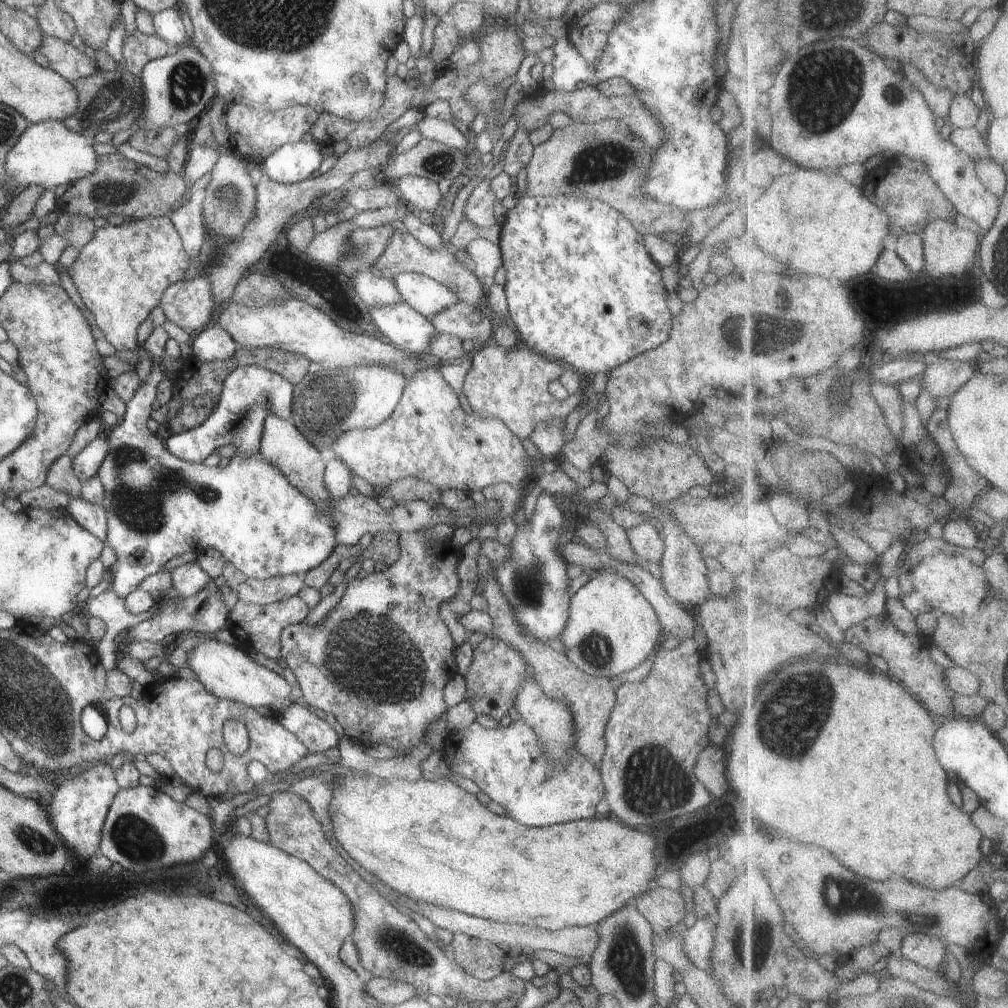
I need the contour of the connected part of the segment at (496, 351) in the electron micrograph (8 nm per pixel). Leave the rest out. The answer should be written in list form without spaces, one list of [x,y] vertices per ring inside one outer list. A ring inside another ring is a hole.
[[[520,344],[514,350],[501,348],[500,346],[484,346],[479,352],[474,354],[472,358],[472,367],[466,374],[463,393],[468,399],[468,404],[472,407],[472,411],[480,417],[493,417],[499,419],[517,438],[524,440],[534,432],[538,424],[542,422],[563,422],[566,416],[572,410],[579,408],[578,402],[576,406],[562,406],[562,400],[554,398],[549,391],[549,384],[560,378],[564,374],[564,364],[559,360],[536,354],[530,348]]]

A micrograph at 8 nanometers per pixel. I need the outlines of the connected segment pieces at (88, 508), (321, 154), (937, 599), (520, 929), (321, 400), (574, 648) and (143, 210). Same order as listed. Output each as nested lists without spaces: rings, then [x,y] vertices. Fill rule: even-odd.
[[[77,497],[71,498],[66,510],[79,526],[105,542],[107,517],[102,506],[88,503],[81,497]]]
[[[316,141],[287,143],[264,161],[266,177],[278,183],[307,180],[320,169],[327,153]]]
[[[949,552],[926,556],[912,572],[918,591],[930,598],[936,608],[942,608],[942,612],[960,618],[978,615],[990,593],[990,580],[986,570],[973,559],[963,555]]]
[[[423,901],[412,902],[410,905],[416,911],[422,911],[422,915],[430,920],[432,924],[436,925],[437,928],[447,930],[453,934],[458,933],[459,935],[475,937],[476,939],[481,939],[482,941],[487,941],[494,945],[505,944],[506,947],[521,946],[528,952],[535,950],[550,950],[564,954],[564,956],[582,959],[585,955],[591,956],[594,954],[596,948],[599,948],[601,940],[596,925],[589,925],[586,927],[574,926],[559,929],[558,931],[550,931],[525,925],[502,924],[497,921],[480,919]]]
[[[385,365],[356,366],[308,373],[298,385],[293,386],[294,403],[290,422],[299,429],[308,442],[323,451],[339,436],[340,432],[350,431],[350,428],[370,428],[380,424],[382,420],[387,420],[400,403],[406,384],[407,378],[402,373]]]
[[[603,569],[571,596],[569,618],[560,640],[566,648],[565,656],[583,672],[590,675],[615,677],[636,669],[651,653],[658,651],[663,639],[656,612],[630,580],[615,571]]]
[[[119,153],[99,156],[99,166],[96,171],[68,187],[64,195],[57,199],[58,208],[70,215],[81,215],[94,219],[107,218],[109,214],[122,215],[132,219],[145,217],[170,216],[180,199],[190,186],[183,176],[171,172],[160,173],[139,166],[123,158]]]

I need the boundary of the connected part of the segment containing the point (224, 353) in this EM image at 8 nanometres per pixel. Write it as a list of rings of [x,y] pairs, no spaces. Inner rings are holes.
[[[219,323],[198,334],[191,345],[193,355],[200,361],[224,361],[240,348]]]

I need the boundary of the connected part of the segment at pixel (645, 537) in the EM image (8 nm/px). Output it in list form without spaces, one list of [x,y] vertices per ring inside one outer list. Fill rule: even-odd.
[[[645,520],[627,531],[628,540],[634,553],[648,563],[660,564],[665,552],[665,545],[659,528]]]

